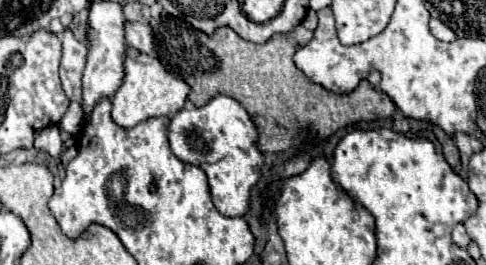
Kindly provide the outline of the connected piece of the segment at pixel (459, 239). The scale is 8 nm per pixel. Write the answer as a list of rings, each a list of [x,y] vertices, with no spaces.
[[[456,224],[456,226],[454,226],[454,230],[452,230],[452,240],[454,240],[454,244],[456,244],[456,246],[462,246],[462,248],[466,248],[466,246],[468,246],[470,236],[468,236],[468,232],[466,232],[464,224]]]

